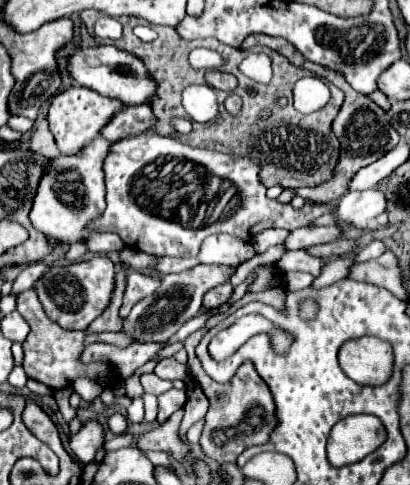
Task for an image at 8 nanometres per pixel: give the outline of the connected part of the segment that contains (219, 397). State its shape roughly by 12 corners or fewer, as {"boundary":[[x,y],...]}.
{"boundary":[[184,341],[190,373],[210,401],[200,447],[220,465],[266,443],[274,399],[252,363],[212,381]]}

